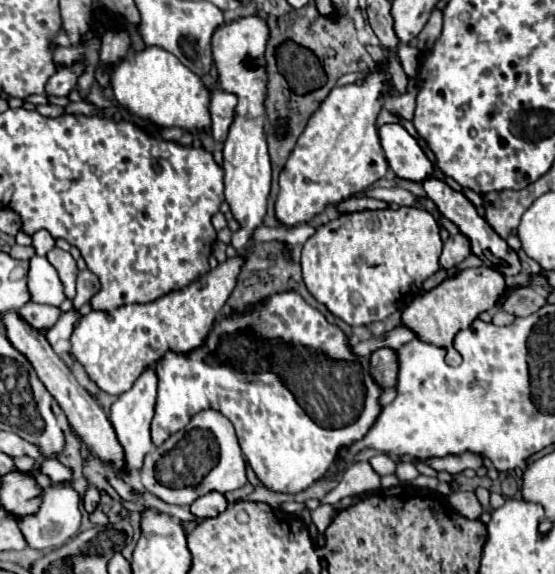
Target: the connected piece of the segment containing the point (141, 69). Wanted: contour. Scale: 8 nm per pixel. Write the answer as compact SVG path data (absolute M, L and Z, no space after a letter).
M147 47L135 53L133 61L123 59L111 69L111 87L115 99L133 115L151 119L159 127L181 127L191 133L209 129L209 91L201 77L195 77L173 53L159 47Z

